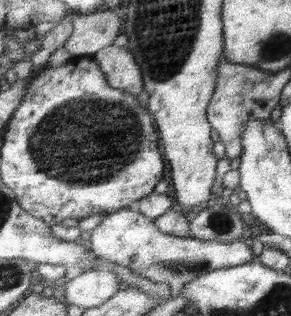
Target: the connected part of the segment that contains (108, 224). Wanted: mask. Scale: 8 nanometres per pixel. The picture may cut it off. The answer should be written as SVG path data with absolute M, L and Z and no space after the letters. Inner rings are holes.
M135 207L123 208L115 213L106 214L103 223L93 232L91 244L91 249L100 259L105 259L107 264L113 265L116 263L128 267L134 275L146 277L153 282L157 282L157 284L165 283L170 285L172 297L179 296L189 283L192 283L199 277L203 277L203 274L211 273L211 270L231 268L255 261L255 251L253 251L253 247L247 238L223 243L223 241L215 241L215 239L205 240L173 236L163 233L155 219Z

